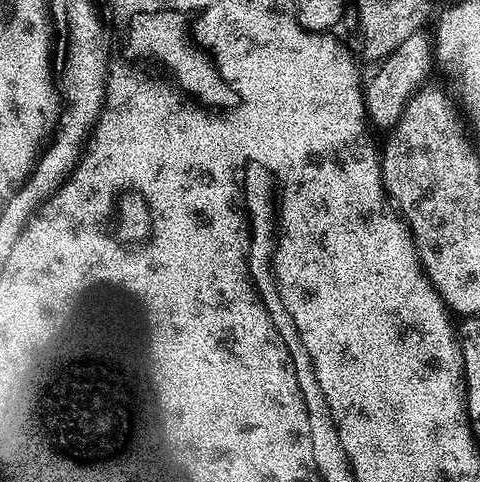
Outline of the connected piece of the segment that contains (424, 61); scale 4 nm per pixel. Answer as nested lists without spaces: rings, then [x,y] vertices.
[[[422,29],[410,34],[400,46],[396,47],[384,60],[379,63],[379,68],[374,76],[367,79],[363,87],[363,96],[365,98],[367,119],[382,130],[392,128],[399,120],[407,100],[427,80],[428,74],[432,70],[433,64],[436,64],[436,44],[427,29]]]

